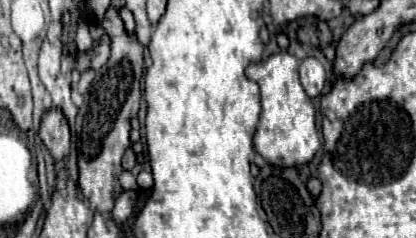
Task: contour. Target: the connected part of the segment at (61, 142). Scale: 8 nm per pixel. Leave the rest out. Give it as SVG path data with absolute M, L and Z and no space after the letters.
M49 110L45 112L39 128L39 136L53 156L55 162L61 162L69 156L69 144L71 144L71 134L69 134L69 124L67 118L63 116L61 110Z

